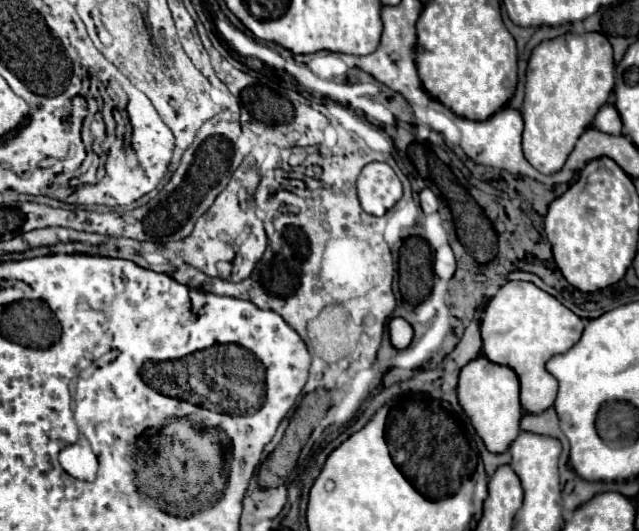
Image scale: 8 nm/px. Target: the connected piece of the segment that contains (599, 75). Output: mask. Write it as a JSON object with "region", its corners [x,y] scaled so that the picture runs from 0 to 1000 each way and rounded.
{"region":[[[931,58],[912,62],[912,66],[884,62],[878,70],[847,77],[834,92],[828,122],[825,122],[825,137],[822,137],[822,190],[818,190],[815,217],[822,228],[818,288],[822,288],[822,299],[840,322],[859,330],[859,326],[875,322],[884,311],[887,292],[897,284],[909,250],[919,239],[925,239],[931,213],[937,209],[937,202],[944,202],[950,194],[950,186],[959,171],[959,156],[962,156],[959,134],[962,134],[959,92],[944,62],[931,62]]]}

